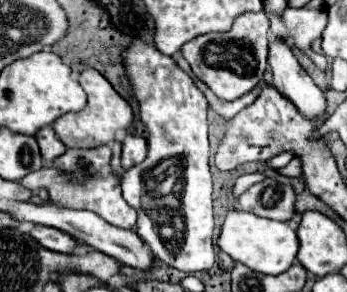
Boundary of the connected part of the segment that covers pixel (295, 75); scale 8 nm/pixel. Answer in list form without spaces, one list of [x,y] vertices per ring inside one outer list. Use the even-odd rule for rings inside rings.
[[[269,43],[269,67],[273,87],[279,89],[279,93],[285,95],[303,117],[323,121],[327,113],[327,99],[309,73],[299,65],[287,43]]]

